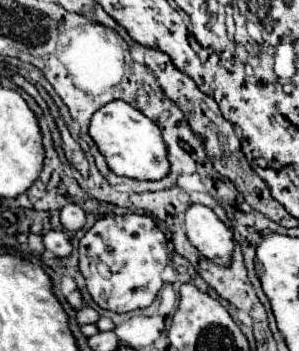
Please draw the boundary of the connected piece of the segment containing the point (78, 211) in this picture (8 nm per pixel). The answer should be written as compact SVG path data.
M66 205L66 207L60 211L60 221L62 221L62 225L64 225L66 231L76 233L76 231L80 231L80 229L84 227L84 223L86 223L86 213L84 213L84 209L78 207L78 205Z

